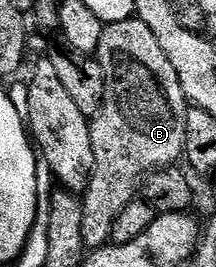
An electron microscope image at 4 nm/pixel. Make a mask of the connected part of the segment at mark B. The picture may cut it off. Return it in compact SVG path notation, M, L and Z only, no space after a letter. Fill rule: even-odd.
M136 16L122 22L108 23L103 36L99 36L99 48L95 57L97 63L103 68L105 95L99 112L89 124L95 164L91 172L91 180L81 198L83 240L90 251L100 250L110 241L111 228L115 228L115 220L119 217L119 212L123 212L127 204L135 201L139 194L139 187L148 175L182 161L185 152L187 109L183 84L179 84L179 76L175 68L171 68L171 60L167 60L163 48L159 48L159 40L155 40L151 28L147 28L147 24L140 22Z

